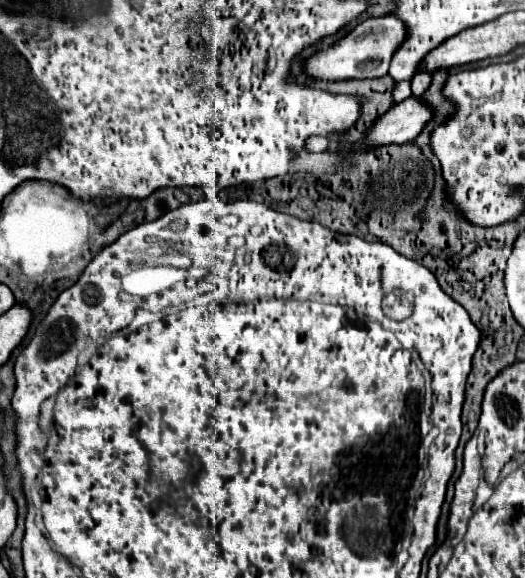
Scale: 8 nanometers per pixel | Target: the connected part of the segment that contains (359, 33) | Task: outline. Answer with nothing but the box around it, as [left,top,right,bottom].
[305,17,405,81]

